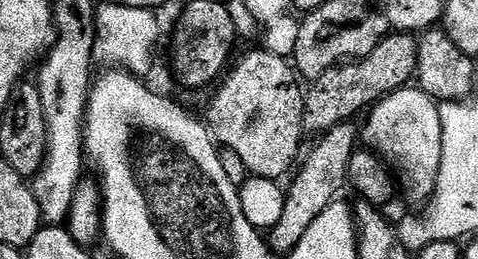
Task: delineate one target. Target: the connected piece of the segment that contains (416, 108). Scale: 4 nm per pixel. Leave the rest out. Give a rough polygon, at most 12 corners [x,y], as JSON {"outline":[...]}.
{"outline":[[417,86],[369,109],[360,140],[425,205],[442,157],[439,101]]}

